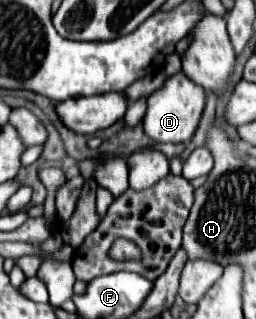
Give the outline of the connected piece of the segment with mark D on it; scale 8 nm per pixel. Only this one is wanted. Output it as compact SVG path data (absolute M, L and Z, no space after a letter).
M175 73L163 89L147 97L147 113L143 117L143 131L155 143L189 143L195 135L205 107L205 91L189 81L183 73Z

